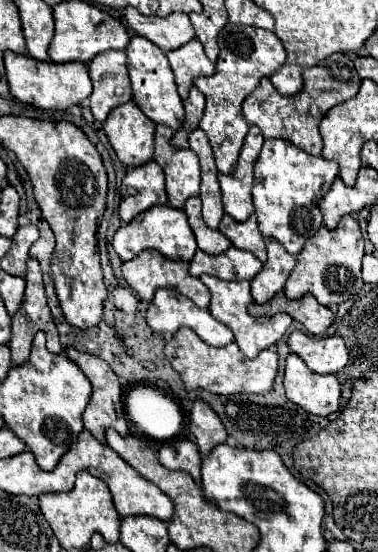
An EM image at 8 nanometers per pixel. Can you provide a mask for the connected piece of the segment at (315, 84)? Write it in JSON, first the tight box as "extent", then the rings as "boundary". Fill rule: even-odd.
{"extent":[242,52,360,156],"boundary":[[[336,52],[336,54],[328,56],[326,60],[322,60],[322,64],[306,68],[302,72],[302,76],[304,76],[304,88],[296,96],[278,94],[274,90],[270,78],[262,78],[260,86],[244,100],[242,112],[244,112],[246,122],[258,126],[266,140],[282,138],[282,140],[288,140],[288,142],[296,144],[304,152],[316,156],[316,154],[322,152],[320,120],[324,118],[324,114],[332,106],[350,100],[358,92],[360,76],[358,76],[350,56],[346,56],[342,52]]]}

